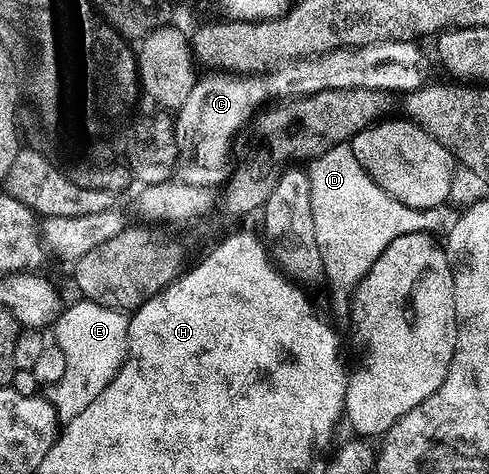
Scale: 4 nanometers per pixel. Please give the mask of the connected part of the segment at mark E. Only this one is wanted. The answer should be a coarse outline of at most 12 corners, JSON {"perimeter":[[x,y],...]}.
{"perimeter":[[79,298],[52,327],[65,368],[48,398],[62,421],[116,377],[130,320]]}

